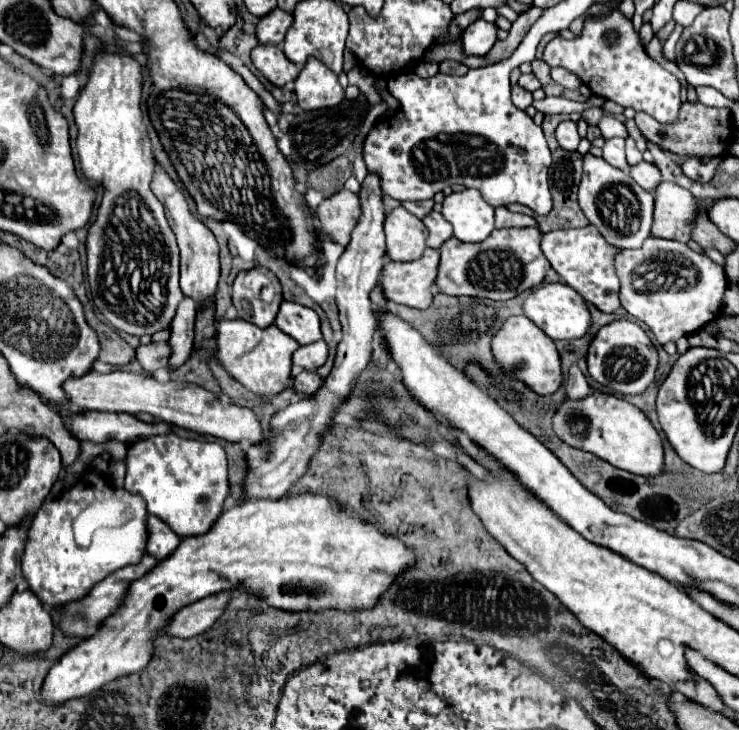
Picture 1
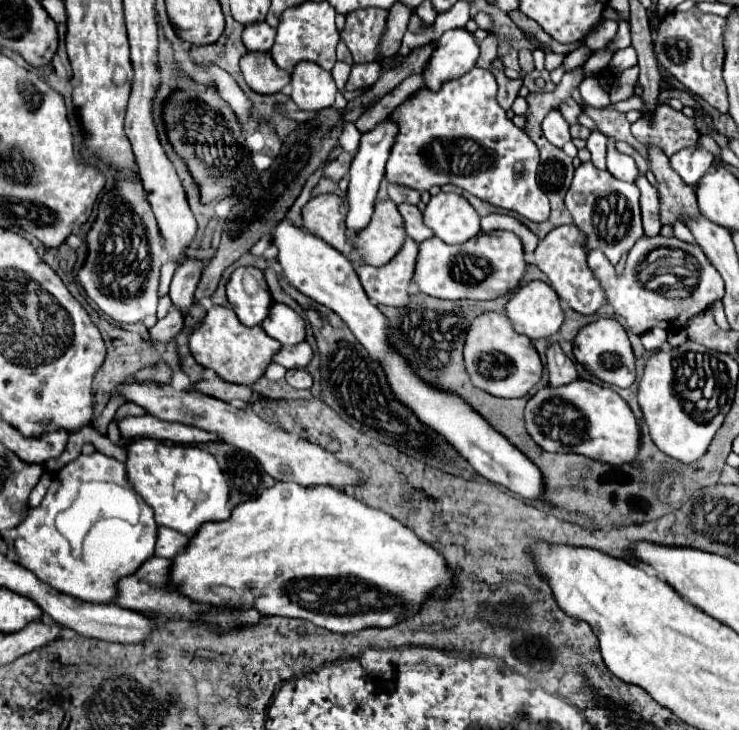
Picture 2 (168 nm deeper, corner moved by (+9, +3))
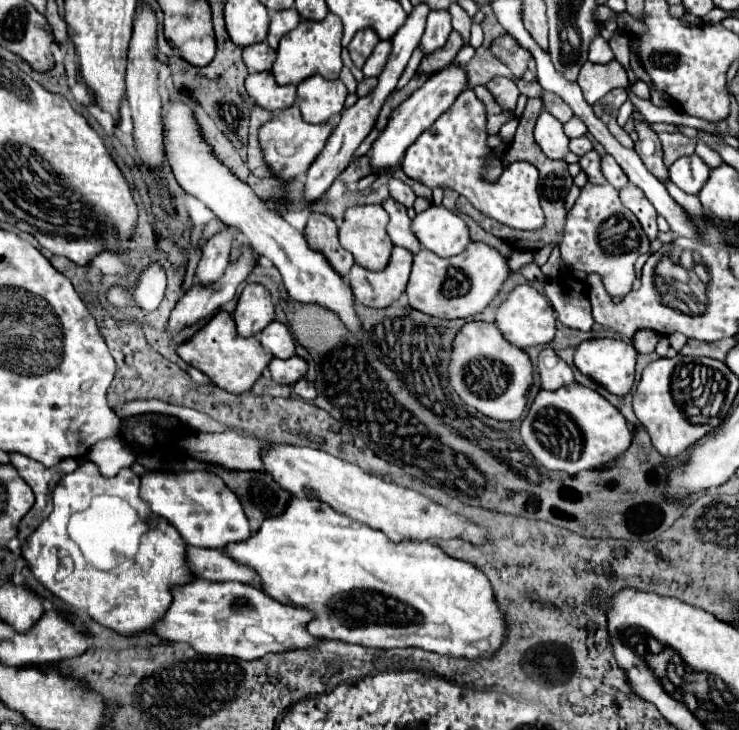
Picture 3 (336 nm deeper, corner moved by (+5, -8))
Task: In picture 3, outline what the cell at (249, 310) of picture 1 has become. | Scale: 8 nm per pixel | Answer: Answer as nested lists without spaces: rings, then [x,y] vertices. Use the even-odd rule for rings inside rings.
[[[248,284],[238,298],[234,312],[240,336],[258,336],[274,320],[274,304],[270,292],[260,284]]]

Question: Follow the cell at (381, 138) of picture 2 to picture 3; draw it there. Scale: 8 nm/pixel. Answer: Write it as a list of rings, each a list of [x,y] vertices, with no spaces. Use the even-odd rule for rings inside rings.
[[[446,66],[442,68],[440,72],[436,72],[434,76],[430,76],[422,88],[418,88],[406,102],[402,102],[390,116],[388,120],[388,126],[386,130],[378,136],[378,140],[374,142],[372,150],[370,150],[370,158],[372,158],[372,164],[374,164],[374,170],[380,172],[380,170],[386,170],[388,166],[394,166],[402,160],[406,148],[410,144],[414,144],[414,140],[434,124],[434,120],[444,114],[452,102],[456,100],[456,96],[466,88],[466,78],[462,76],[462,68],[460,66]]]

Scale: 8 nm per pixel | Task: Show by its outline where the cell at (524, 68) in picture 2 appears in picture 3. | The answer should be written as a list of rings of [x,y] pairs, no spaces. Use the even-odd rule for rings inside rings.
[[[502,34],[500,38],[496,38],[492,42],[492,50],[494,56],[500,58],[516,78],[520,78],[526,72],[528,60],[532,58],[530,52],[526,52],[526,48],[522,48],[510,34]]]

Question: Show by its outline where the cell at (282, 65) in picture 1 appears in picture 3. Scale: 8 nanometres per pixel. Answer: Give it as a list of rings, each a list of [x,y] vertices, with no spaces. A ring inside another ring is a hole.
[[[272,72],[250,74],[246,78],[246,92],[258,106],[262,106],[264,110],[270,110],[270,112],[288,108],[296,100],[296,86],[294,84],[288,84],[288,86],[276,84]]]

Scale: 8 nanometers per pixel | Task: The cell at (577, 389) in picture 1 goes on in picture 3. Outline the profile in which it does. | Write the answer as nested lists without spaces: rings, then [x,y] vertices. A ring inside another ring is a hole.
[[[544,348],[538,356],[538,374],[544,390],[558,390],[560,386],[574,382],[574,372],[570,366],[556,356],[552,348]]]

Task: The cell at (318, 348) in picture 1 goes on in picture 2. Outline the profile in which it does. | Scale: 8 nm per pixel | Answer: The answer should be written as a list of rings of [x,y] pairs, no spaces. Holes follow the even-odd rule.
[[[300,343],[300,345],[292,345],[292,347],[282,347],[276,355],[274,355],[274,363],[280,363],[286,369],[294,369],[294,367],[306,367],[312,359],[312,347],[310,343]]]

